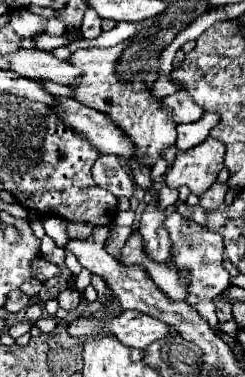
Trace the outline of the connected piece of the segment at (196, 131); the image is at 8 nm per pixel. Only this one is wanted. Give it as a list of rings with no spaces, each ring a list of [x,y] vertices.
[[[204,114],[198,122],[190,122],[190,124],[178,124],[178,138],[176,138],[176,148],[186,152],[194,146],[198,146],[200,142],[204,142],[210,134],[210,130],[218,124],[218,116],[216,114]]]

